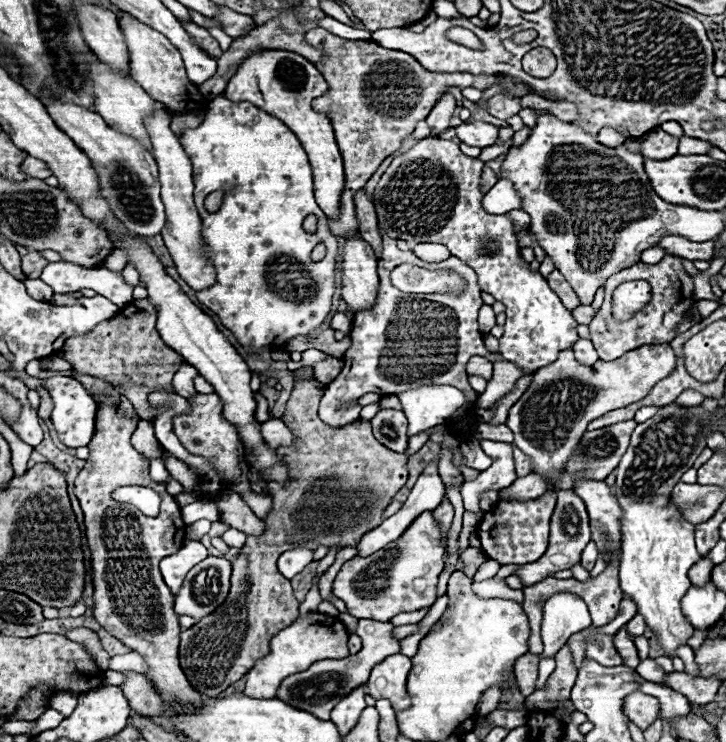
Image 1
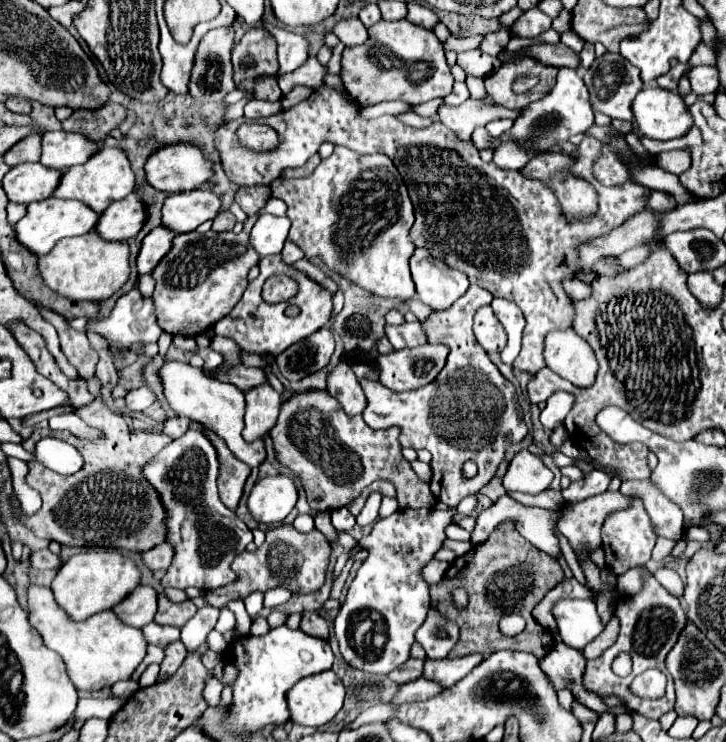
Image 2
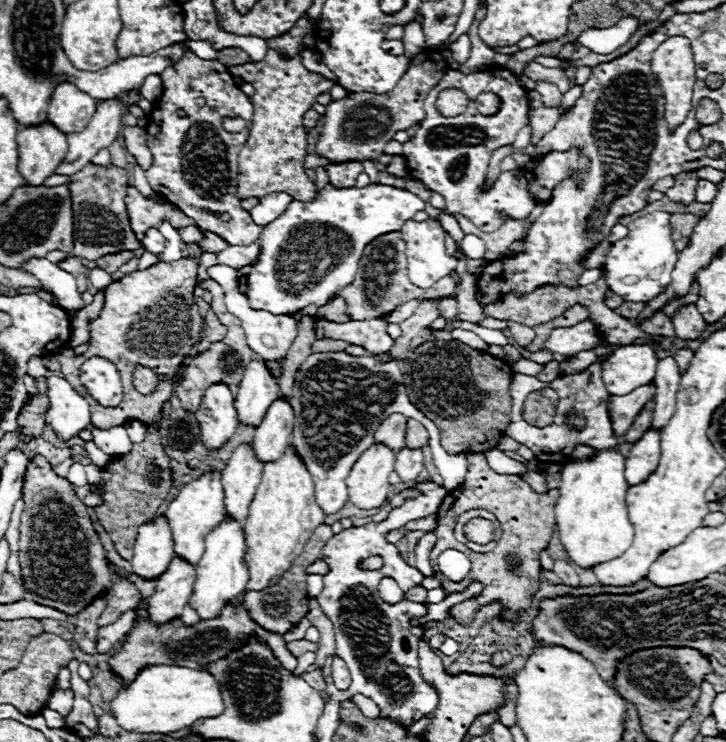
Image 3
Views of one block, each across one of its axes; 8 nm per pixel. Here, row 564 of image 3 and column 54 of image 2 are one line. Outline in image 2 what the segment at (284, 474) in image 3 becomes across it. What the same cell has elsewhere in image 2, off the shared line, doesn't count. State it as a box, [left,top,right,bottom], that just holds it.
[40,230,130,300]

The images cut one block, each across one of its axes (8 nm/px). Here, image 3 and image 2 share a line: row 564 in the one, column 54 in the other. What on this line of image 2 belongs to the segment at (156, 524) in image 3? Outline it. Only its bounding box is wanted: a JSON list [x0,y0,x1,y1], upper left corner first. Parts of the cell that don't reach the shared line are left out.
[40,132,98,172]

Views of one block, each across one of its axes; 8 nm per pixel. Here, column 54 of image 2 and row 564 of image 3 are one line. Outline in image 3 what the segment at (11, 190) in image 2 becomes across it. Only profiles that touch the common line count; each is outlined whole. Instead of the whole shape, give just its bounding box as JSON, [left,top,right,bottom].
[148,558,196,624]

